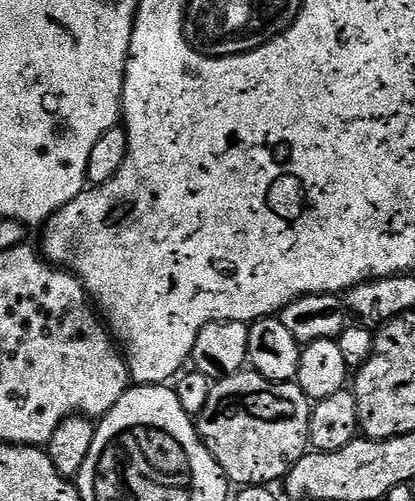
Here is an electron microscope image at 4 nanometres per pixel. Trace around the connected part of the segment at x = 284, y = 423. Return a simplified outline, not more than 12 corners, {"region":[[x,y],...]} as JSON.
{"region":[[254,369],[218,380],[199,436],[232,484],[308,454],[312,400]]}

